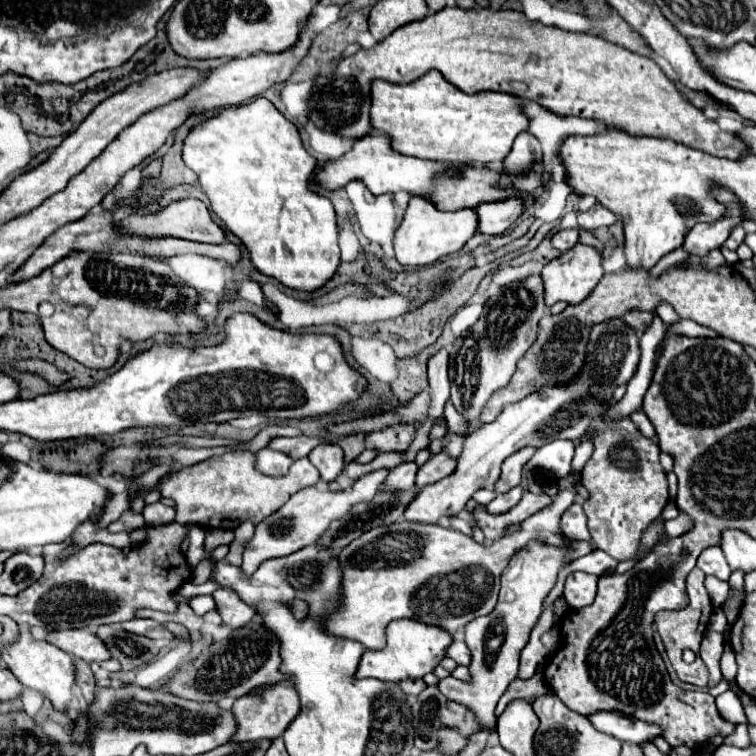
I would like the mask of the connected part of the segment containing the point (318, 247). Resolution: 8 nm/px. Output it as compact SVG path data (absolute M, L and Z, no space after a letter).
M258 97L256 101L248 103L248 105L240 105L240 107L228 107L224 109L218 117L212 117L208 121L204 121L202 125L198 125L196 129L190 131L190 135L186 137L184 141L184 163L198 175L200 179L200 187L206 191L210 203L212 203L212 211L224 221L224 227L234 233L242 245L246 247L248 255L250 255L250 261L254 265L256 271L268 275L268 277L274 277L276 281L280 281L284 287L290 287L290 289L296 289L296 291L316 291L320 287L324 287L336 273L338 265L340 265L340 247L338 247L338 225L336 225L336 213L334 213L334 207L332 203L314 193L312 187L310 187L310 175L314 173L316 169L316 159L302 147L302 141L300 141L300 135L298 135L298 129L264 97Z

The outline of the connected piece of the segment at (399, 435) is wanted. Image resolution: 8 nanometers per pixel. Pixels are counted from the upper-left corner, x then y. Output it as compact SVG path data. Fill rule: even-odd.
M394 425L380 431L374 431L366 437L368 447L384 453L384 451L406 451L408 445L416 437L414 425Z

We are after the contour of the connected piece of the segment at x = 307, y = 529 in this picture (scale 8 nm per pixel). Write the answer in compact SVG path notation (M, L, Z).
M388 469L368 473L366 477L362 477L354 483L350 493L344 493L344 491L330 493L330 491L322 491L318 487L306 487L306 489L296 491L288 499L288 503L284 503L280 507L280 511L276 511L274 515L270 515L268 519L264 519L262 523L256 525L254 537L244 547L242 571L246 571L246 575L252 575L258 569L258 563L262 563L266 559L274 559L274 557L286 557L302 547L312 545L328 529L328 525L334 519L340 519L352 505L356 505L360 501L370 501L374 497L374 493L378 491L378 487L388 477L388 473L390 473Z

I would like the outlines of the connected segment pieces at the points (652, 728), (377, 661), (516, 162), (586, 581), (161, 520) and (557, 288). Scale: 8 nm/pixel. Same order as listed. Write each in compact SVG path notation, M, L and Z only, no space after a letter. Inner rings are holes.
M594 713L588 717L590 723L598 729L604 731L608 735L614 735L620 741L630 741L636 745L644 745L644 743L652 743L656 737L662 737L662 729L656 723L646 723L622 713Z
M394 619L386 627L386 647L380 651L366 651L362 655L356 679L374 677L380 681L402 681L408 677L424 677L446 657L446 647L450 647L450 643L452 637L442 627L418 623L416 619Z
M522 133L516 137L510 155L504 159L502 171L506 175L520 175L530 169L532 163L542 159L542 147L532 133Z
M576 571L566 579L564 597L570 605L574 605L576 609L582 609L582 607L588 607L590 603L594 603L596 587L598 587L598 577L596 575Z
M158 501L158 503L152 503L152 505L146 505L142 513L144 513L146 525L164 525L164 523L172 523L172 521L174 521L174 515L176 515L172 507L162 505L160 501Z
M578 243L570 251L562 253L558 259L550 261L542 271L544 289L546 289L546 307L552 307L556 301L566 301L568 305L582 303L582 299L586 299L586 295L590 295L590 291L598 285L598 281L604 275L600 261L602 261L602 255L594 247L588 247L582 243Z

